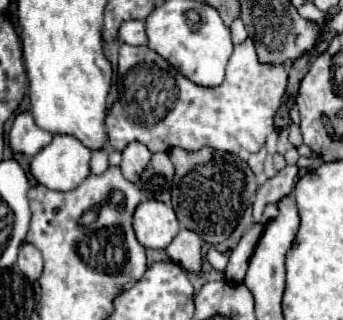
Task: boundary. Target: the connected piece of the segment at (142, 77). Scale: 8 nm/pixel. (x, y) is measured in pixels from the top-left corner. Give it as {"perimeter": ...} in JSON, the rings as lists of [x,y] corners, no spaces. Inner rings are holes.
{"perimeter":[[[248,38],[242,44],[234,46],[230,62],[226,66],[226,80],[216,88],[206,88],[190,82],[178,70],[174,70],[160,54],[150,50],[148,46],[120,46],[118,58],[118,86],[122,94],[116,104],[110,108],[106,116],[106,132],[108,142],[114,150],[124,150],[130,142],[138,140],[146,144],[150,152],[166,152],[172,146],[180,146],[184,150],[200,150],[204,146],[222,150],[222,152],[258,152],[266,138],[274,132],[274,116],[280,108],[286,80],[288,80],[288,64],[264,64],[258,60],[254,42]]]}

